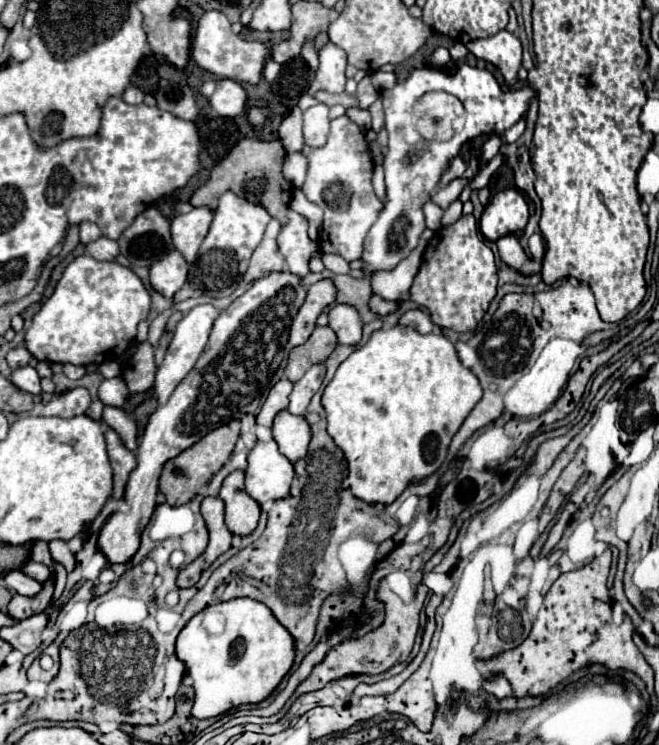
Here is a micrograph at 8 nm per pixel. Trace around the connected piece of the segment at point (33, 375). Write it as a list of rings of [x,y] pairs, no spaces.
[[[22,366],[12,370],[12,378],[10,378],[20,390],[30,392],[30,394],[40,394],[40,376],[32,366]]]

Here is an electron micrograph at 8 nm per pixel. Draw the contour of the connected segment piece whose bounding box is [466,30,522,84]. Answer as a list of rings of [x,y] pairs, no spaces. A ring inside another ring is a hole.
[[[500,30],[496,36],[474,40],[466,46],[476,58],[492,62],[502,72],[508,84],[516,82],[518,70],[522,66],[522,46],[514,34],[510,34],[508,30]]]

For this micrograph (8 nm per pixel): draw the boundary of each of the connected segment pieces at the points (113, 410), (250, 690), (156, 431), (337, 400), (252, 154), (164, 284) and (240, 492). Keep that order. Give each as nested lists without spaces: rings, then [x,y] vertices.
[[[104,406],[102,420],[114,432],[118,432],[118,436],[122,438],[126,448],[130,448],[132,452],[138,448],[138,428],[136,428],[136,422],[122,408],[118,408],[118,406]]]
[[[234,598],[206,606],[192,618],[178,634],[176,656],[186,664],[196,692],[192,716],[218,718],[240,704],[258,704],[278,688],[294,662],[294,638],[264,604]]]
[[[274,272],[256,280],[250,290],[236,298],[224,312],[220,312],[210,332],[208,346],[198,358],[194,370],[182,380],[170,400],[148,420],[142,444],[136,452],[138,466],[132,470],[126,484],[124,502],[128,510],[114,512],[102,526],[96,542],[108,564],[128,564],[138,552],[140,534],[148,526],[156,508],[158,478],[164,462],[196,444],[208,432],[238,418],[238,414],[248,414],[258,408],[260,396],[268,388],[276,368],[284,358],[284,344],[288,342],[292,324],[292,316],[288,312],[296,314],[304,298],[306,288],[298,276],[290,272]]]
[[[408,326],[378,330],[370,340],[350,354],[324,388],[322,406],[328,414],[328,432],[348,462],[348,484],[352,494],[366,504],[392,504],[414,480],[432,476],[446,460],[448,446],[466,416],[482,398],[478,378],[462,366],[456,348],[442,334],[418,334]]]
[[[244,138],[240,140],[232,152],[214,166],[210,180],[194,192],[190,202],[194,206],[208,206],[210,210],[216,210],[218,206],[218,196],[222,196],[226,190],[232,190],[234,194],[250,200],[250,202],[260,202],[272,218],[276,218],[280,224],[288,222],[288,204],[292,198],[292,184],[282,176],[282,162],[284,162],[284,148],[280,140],[254,140],[254,138]]]
[[[178,250],[168,252],[158,264],[152,264],[150,268],[150,284],[156,292],[160,292],[164,298],[172,298],[188,276],[188,262]]]
[[[236,470],[232,472],[218,494],[226,504],[226,526],[232,534],[248,536],[258,526],[260,518],[260,506],[256,500],[248,496],[244,490],[244,472]]]

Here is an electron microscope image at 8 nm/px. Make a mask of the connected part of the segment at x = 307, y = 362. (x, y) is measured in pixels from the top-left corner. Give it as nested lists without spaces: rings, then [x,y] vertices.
[[[316,326],[316,330],[312,332],[310,340],[302,346],[296,346],[290,350],[290,358],[288,358],[288,366],[286,366],[286,376],[290,382],[298,382],[306,368],[310,368],[312,364],[322,364],[328,360],[328,356],[334,352],[338,344],[338,338],[334,336],[334,332],[326,326],[320,328]]]

